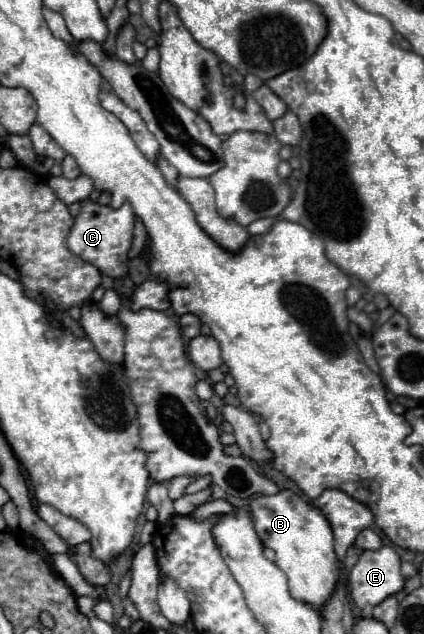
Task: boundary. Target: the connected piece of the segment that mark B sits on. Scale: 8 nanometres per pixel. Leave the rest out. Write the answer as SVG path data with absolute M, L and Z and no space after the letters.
M292 491L254 497L250 501L250 517L262 539L262 545L274 549L276 565L288 577L290 595L296 601L308 603L320 611L342 579L340 563L332 545L332 529L326 517L320 513L320 509L312 507Z

